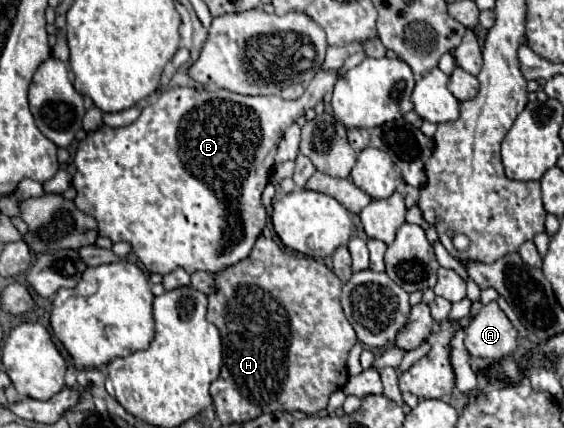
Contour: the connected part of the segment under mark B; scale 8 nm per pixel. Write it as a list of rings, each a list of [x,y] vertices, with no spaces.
[[[319,70],[315,74],[315,78],[309,82],[309,86],[305,88],[303,96],[297,100],[283,100],[281,96],[243,96],[243,94],[235,94],[229,90],[195,90],[195,88],[169,88],[165,90],[159,100],[147,108],[143,108],[141,116],[123,128],[111,128],[111,126],[101,126],[97,132],[89,132],[85,140],[79,142],[77,154],[75,154],[75,176],[73,176],[73,188],[77,190],[77,198],[75,204],[77,208],[81,208],[83,212],[93,214],[93,218],[99,222],[99,232],[101,236],[111,238],[113,242],[119,240],[127,240],[133,246],[133,254],[145,264],[145,268],[149,272],[159,272],[161,276],[173,272],[175,268],[183,268],[185,272],[195,272],[195,270],[205,270],[209,274],[219,272],[225,266],[233,266],[237,262],[241,262],[243,258],[249,256],[255,240],[261,236],[261,230],[265,228],[265,208],[261,204],[261,192],[269,182],[269,172],[271,172],[271,156],[277,150],[277,144],[285,132],[285,128],[289,128],[289,124],[293,124],[299,116],[305,114],[305,110],[315,108],[323,96],[335,86],[335,82],[339,80],[339,70]]]

